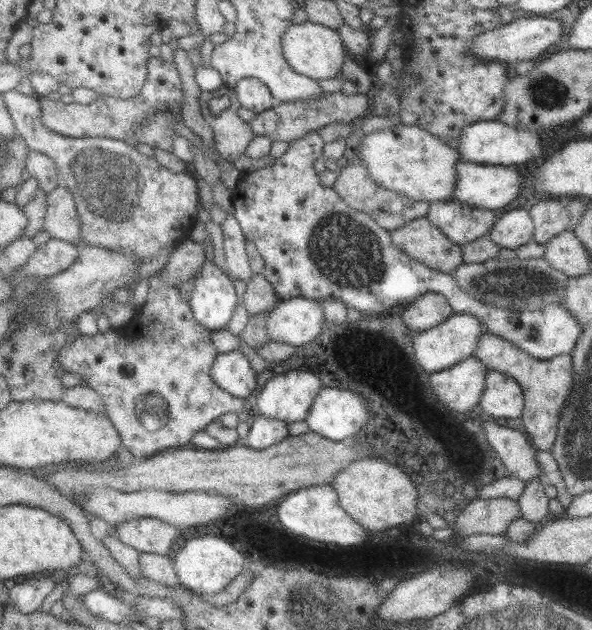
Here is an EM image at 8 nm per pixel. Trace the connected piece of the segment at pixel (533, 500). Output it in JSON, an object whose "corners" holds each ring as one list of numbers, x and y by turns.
{"corners":[[533,479,525,483,523,492,518,496,521,517,532,523,547,521,551,515,548,511,548,496,544,494,544,479]]}

